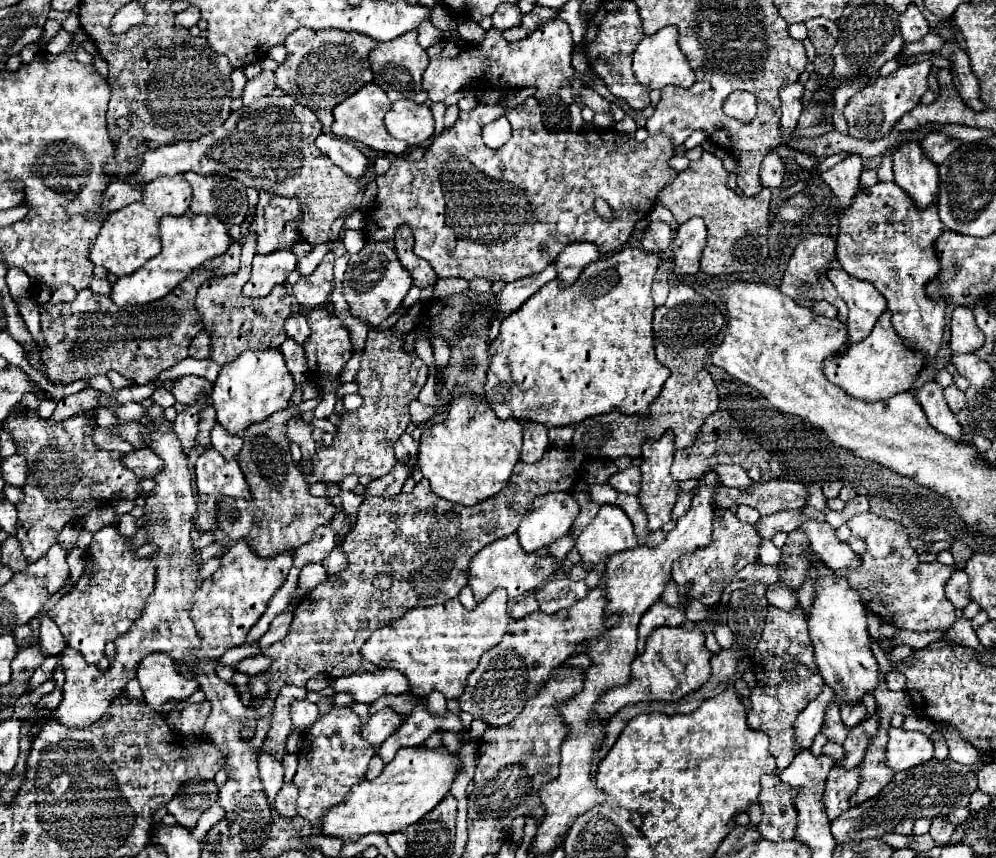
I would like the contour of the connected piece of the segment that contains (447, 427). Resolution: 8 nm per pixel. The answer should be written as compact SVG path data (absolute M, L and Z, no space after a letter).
M454 398L448 416L422 432L418 466L440 498L462 506L474 506L504 490L514 464L520 460L520 446L522 424L518 420L496 418L486 400Z

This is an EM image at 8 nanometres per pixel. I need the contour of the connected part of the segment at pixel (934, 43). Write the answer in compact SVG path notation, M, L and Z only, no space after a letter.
M930 32L930 34L926 34L926 36L924 36L922 40L918 40L918 42L904 44L904 48L902 48L902 52L896 56L896 60L900 62L900 65L903 65L908 57L940 51L942 44L943 38Z

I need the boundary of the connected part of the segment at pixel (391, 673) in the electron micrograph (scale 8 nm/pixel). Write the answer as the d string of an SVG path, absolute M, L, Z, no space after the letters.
M376 670L342 676L330 682L334 692L346 692L356 702L370 704L384 694L410 694L408 680L398 670Z

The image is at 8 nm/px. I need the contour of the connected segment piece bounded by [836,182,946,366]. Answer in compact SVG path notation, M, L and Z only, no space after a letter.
M878 182L870 188L860 188L854 196L852 204L840 212L840 232L836 236L836 252L840 266L854 278L870 282L888 302L888 310L892 314L892 326L904 340L906 348L918 350L924 354L924 366L930 364L940 348L944 336L944 316L946 316L946 300L944 298L930 298L926 286L936 280L940 274L940 260L934 250L934 240L944 232L944 224L936 214L936 206L932 210L924 210L924 214L916 214L912 210L912 202L908 202L908 194L896 186L896 182Z

